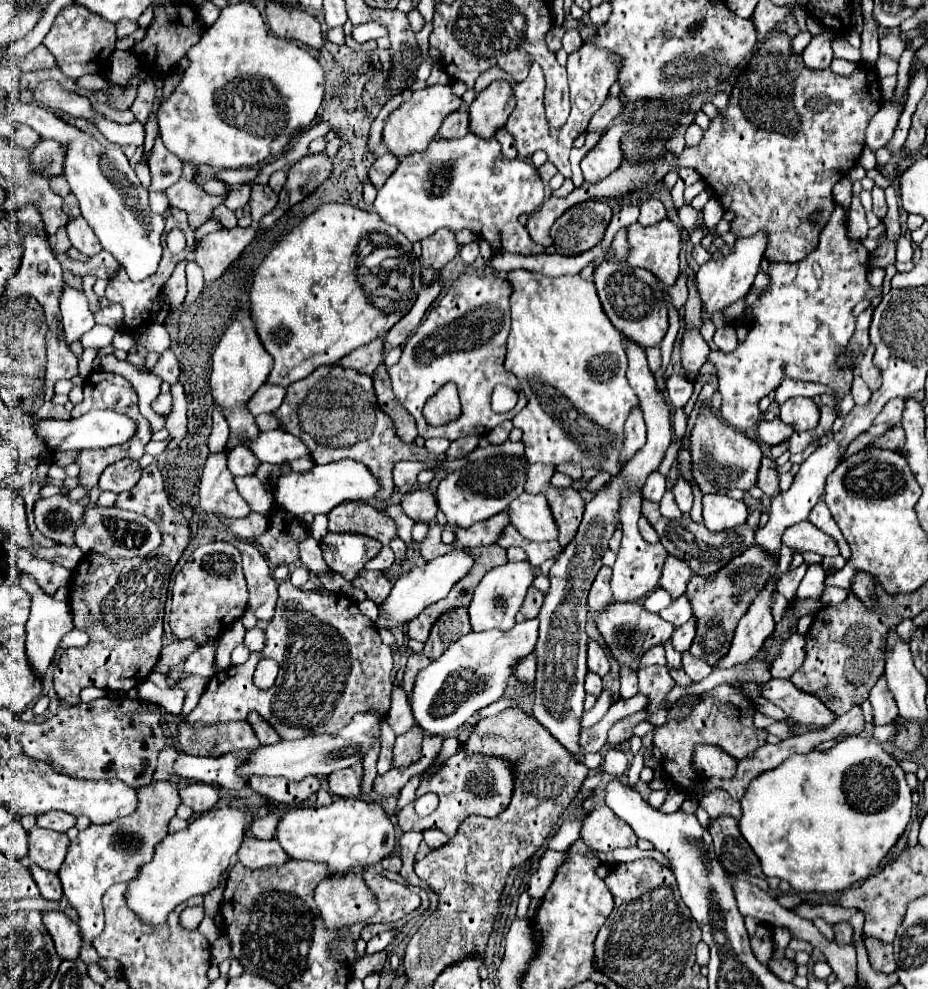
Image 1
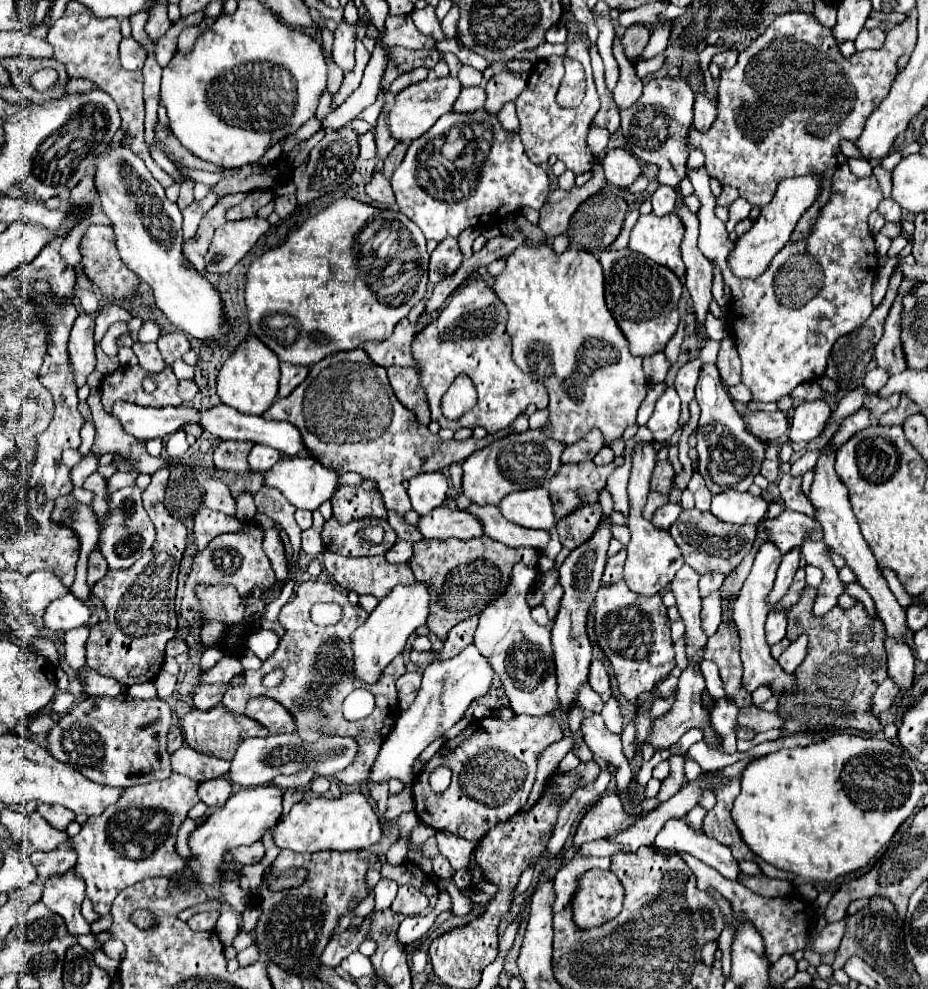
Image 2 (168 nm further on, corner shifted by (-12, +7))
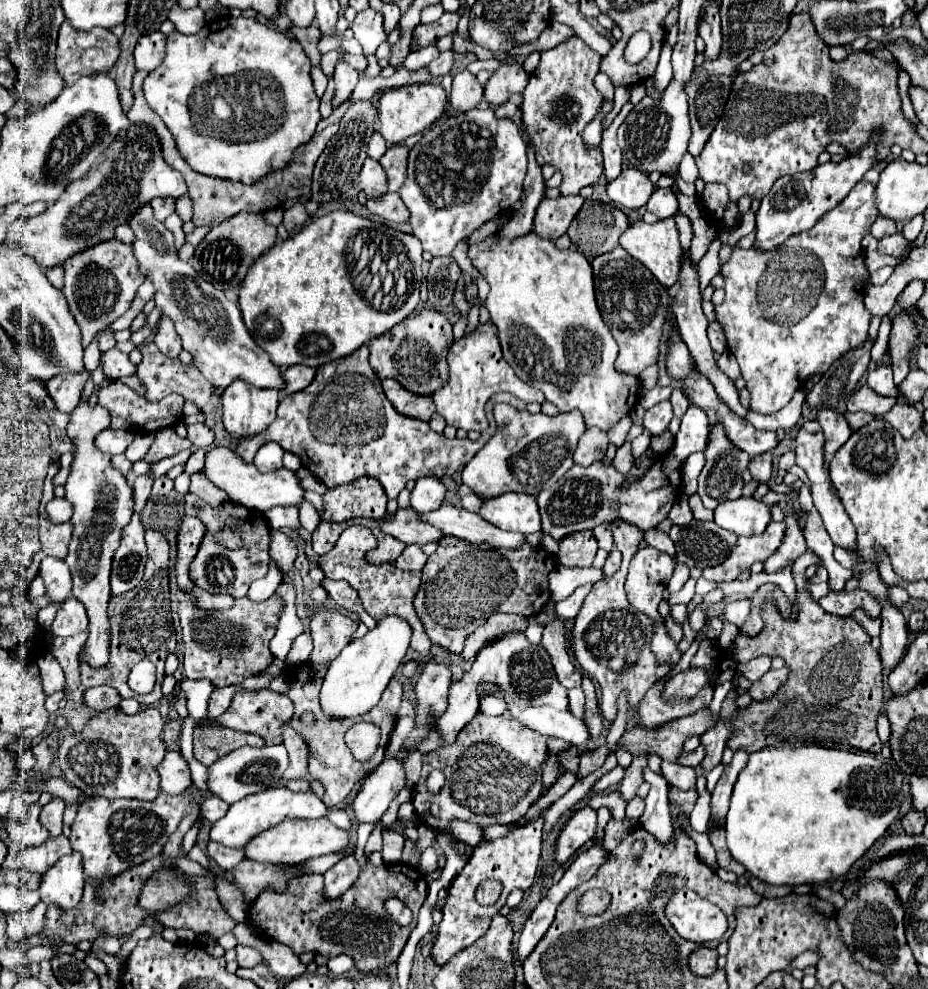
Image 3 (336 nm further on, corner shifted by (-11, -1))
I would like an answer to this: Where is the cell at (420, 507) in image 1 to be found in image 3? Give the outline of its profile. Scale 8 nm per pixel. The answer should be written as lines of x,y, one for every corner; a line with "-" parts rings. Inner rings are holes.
432,476
430,478
420,478
420,480
416,480
416,486
414,486
412,496
410,496
412,508
418,514
438,510
442,500
444,500
444,494
446,494
446,488
438,478
432,478

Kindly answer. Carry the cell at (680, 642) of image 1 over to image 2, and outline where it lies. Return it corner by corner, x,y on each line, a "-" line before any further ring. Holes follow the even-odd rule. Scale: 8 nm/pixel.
711,592
703,598
703,610
701,610
701,622
703,632
707,636
713,636
717,632
717,626
721,624
721,594

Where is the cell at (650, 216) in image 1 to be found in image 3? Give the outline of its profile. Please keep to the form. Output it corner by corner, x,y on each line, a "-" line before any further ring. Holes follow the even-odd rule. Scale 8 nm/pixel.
656,188
646,206
648,212
656,214
662,220
662,218
670,218
678,210
678,200
670,188

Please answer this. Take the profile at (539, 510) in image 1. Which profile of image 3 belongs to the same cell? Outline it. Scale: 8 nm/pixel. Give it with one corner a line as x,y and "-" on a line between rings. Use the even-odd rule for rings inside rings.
502,494
482,504
480,516
500,530
534,534
542,530
540,512
534,496
528,494

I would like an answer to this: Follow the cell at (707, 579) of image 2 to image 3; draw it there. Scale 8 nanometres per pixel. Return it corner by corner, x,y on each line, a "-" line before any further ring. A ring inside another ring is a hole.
770,522
764,534
752,538
738,538
736,550
732,550
732,558
714,568
704,568
704,578
714,582
732,582
744,570
750,570
754,562
766,562
784,542
786,524

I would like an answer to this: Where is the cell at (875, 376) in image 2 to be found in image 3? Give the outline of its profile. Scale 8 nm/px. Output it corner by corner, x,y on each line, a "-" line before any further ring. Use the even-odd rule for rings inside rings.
878,366
868,374
868,386
880,394
880,396
896,396
896,384
892,380
892,368
890,366

